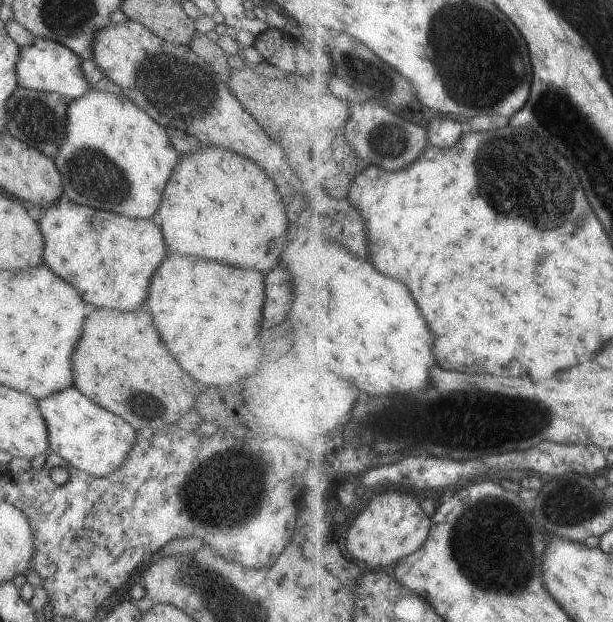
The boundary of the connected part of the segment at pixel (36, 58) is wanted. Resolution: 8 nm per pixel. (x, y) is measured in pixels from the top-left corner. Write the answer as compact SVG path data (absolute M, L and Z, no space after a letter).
M34 36L31 46L21 46L20 56L16 61L18 85L30 90L53 92L71 100L88 94L91 87L81 71L80 57L61 42Z

